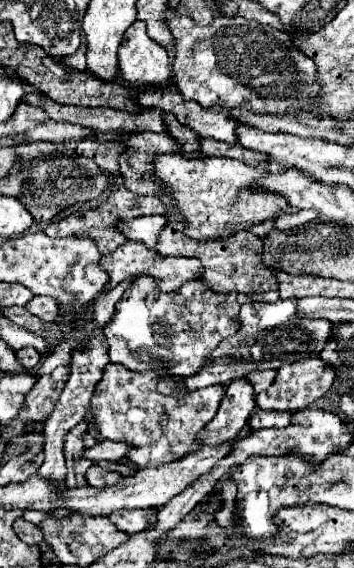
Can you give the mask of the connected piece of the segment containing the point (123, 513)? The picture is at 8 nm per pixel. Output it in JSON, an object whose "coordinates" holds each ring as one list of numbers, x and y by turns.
{"coordinates":[[147,508,147,510,119,510,117,514,109,516,111,522,115,522,115,526,121,530,121,532,127,532,127,534,135,534,135,532,141,532,147,528,147,516,153,514,155,508]]}

